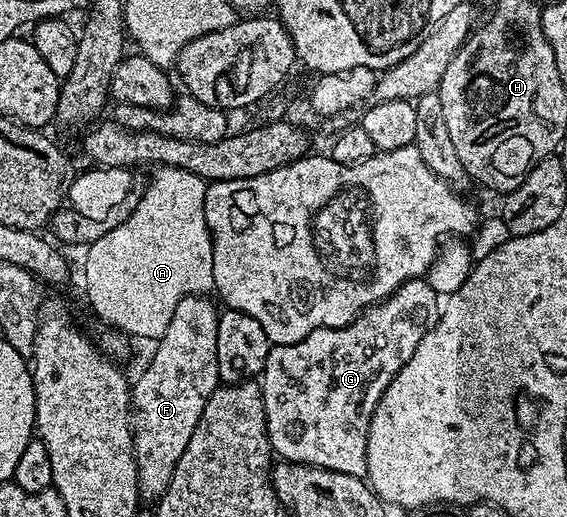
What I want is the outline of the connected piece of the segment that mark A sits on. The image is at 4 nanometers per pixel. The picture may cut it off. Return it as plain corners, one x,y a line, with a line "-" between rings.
162,165
152,170
135,211
119,227
107,231
84,250
85,293
106,326
128,333
130,338
159,339
185,297
205,295
213,289
213,237
205,218
207,182
186,169

